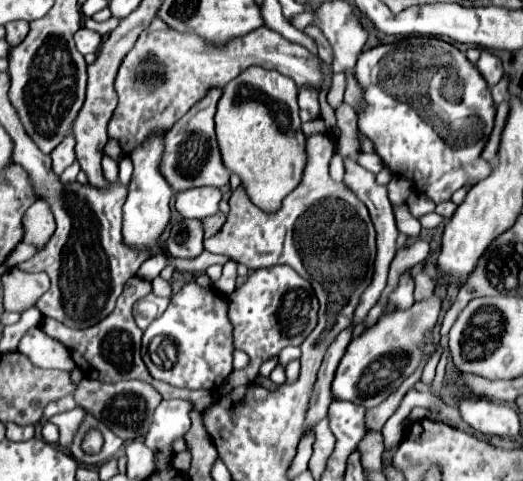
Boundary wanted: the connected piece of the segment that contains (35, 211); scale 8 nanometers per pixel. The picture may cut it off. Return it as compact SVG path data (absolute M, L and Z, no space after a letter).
M35 201L23 215L23 243L43 249L55 231L55 219L47 203Z

